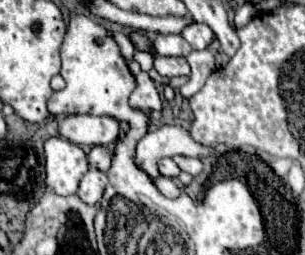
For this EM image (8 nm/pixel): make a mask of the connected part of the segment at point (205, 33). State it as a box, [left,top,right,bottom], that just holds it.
[181,24,213,50]

